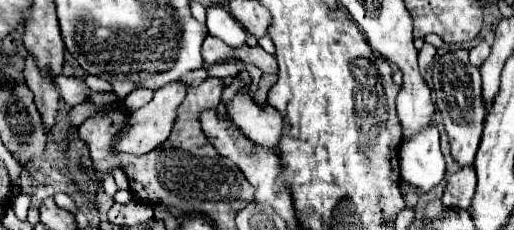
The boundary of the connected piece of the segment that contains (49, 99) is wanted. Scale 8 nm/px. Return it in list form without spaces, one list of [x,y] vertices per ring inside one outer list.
[[[31,56],[27,58],[25,82],[27,82],[29,90],[33,92],[33,100],[35,100],[37,110],[41,112],[43,128],[45,128],[45,132],[49,132],[53,128],[55,116],[57,116],[59,88],[57,88],[57,84],[49,76],[45,76],[43,72],[39,72],[39,68],[35,68],[35,62],[31,60]]]

